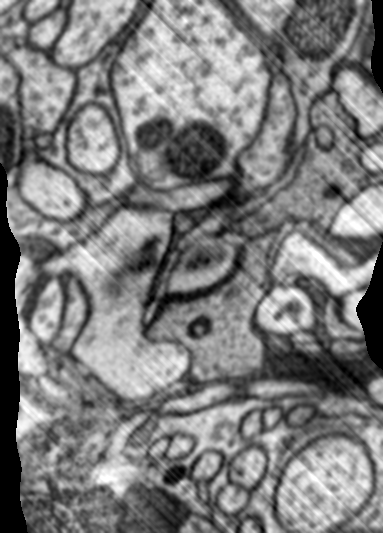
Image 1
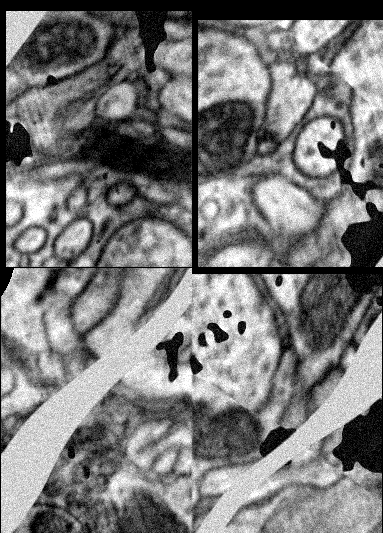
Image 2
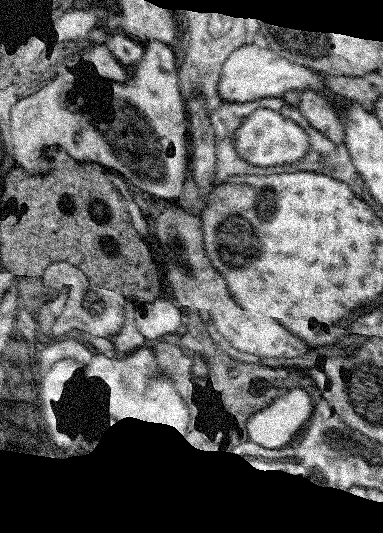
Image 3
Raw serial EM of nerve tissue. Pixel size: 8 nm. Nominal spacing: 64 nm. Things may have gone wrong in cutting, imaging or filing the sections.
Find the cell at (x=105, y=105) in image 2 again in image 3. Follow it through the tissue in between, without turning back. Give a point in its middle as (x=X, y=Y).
(x=95, y=306)

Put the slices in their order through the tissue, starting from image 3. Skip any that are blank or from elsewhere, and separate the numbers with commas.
3, 1, 2

